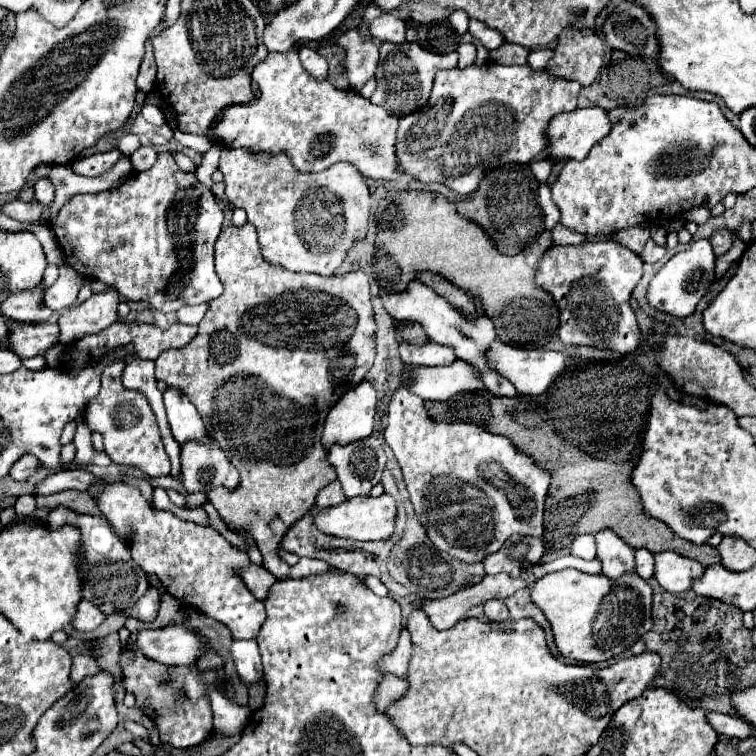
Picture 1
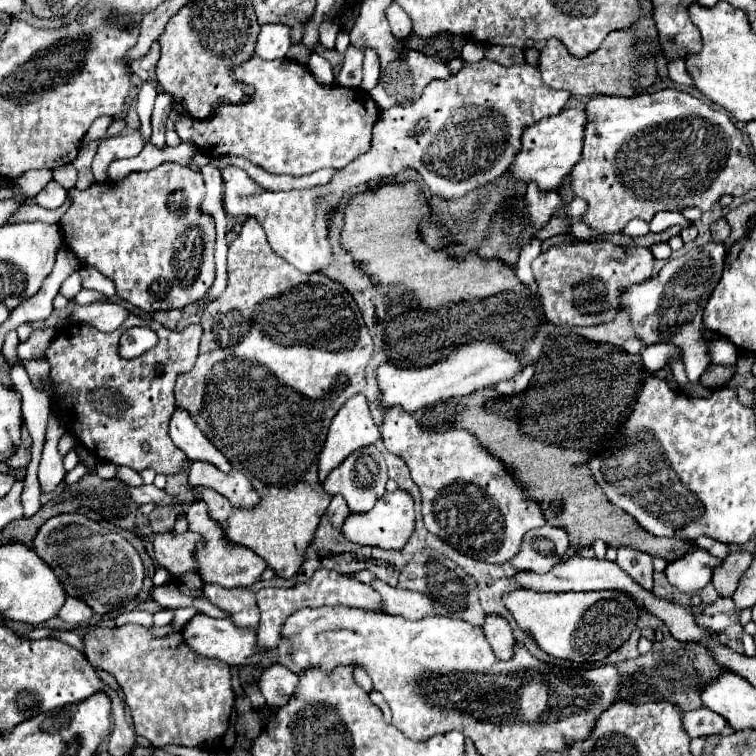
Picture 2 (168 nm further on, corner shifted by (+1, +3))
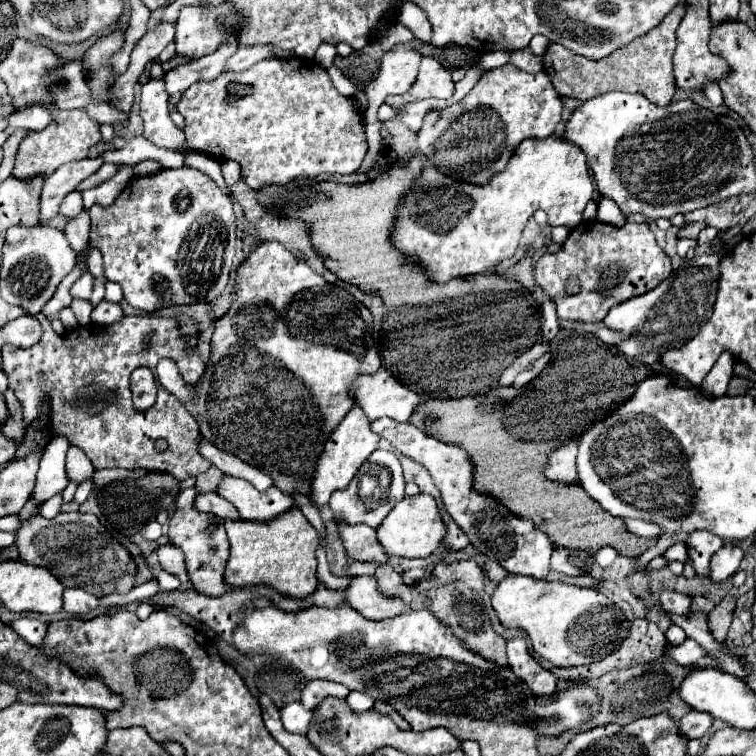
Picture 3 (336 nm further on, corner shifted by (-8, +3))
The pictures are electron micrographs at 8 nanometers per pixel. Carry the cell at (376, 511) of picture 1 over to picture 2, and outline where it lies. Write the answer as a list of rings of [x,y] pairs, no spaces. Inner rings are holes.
[[[392,491],[384,493],[372,511],[366,513],[350,513],[348,519],[344,519],[340,533],[358,545],[376,545],[382,549],[402,549],[404,543],[408,541],[410,533],[414,529],[414,501],[406,491]]]

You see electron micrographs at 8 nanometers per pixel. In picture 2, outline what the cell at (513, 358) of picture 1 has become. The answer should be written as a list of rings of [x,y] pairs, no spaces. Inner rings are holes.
[[[470,341],[450,349],[444,359],[438,359],[434,365],[402,369],[392,363],[380,365],[374,373],[378,377],[382,403],[384,407],[402,405],[406,411],[416,411],[420,407],[434,405],[438,401],[446,401],[448,397],[464,397],[478,389],[486,389],[498,385],[502,381],[512,381],[516,375],[524,371],[520,357],[494,341]]]

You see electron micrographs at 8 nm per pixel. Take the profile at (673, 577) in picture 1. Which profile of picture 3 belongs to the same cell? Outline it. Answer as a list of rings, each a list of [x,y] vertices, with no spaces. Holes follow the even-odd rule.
[[[725,543],[711,559],[711,581],[727,581],[733,573],[737,573],[741,559],[743,551],[737,547],[737,543]]]

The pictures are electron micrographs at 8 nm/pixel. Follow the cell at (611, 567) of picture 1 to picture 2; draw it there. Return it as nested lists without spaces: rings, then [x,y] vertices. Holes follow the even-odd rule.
[[[618,547],[616,549],[616,565],[626,571],[640,587],[652,589],[652,555],[644,555],[640,551],[632,551],[630,547]]]

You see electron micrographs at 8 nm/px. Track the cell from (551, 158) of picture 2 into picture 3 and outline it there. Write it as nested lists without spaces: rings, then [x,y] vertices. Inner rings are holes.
[[[555,135],[541,141],[525,139],[513,151],[513,157],[509,159],[503,173],[497,173],[485,185],[457,181],[449,175],[443,175],[435,167],[423,167],[421,175],[413,181],[413,187],[405,193],[401,207],[397,209],[391,231],[391,243],[397,245],[397,251],[405,255],[409,261],[421,265],[429,281],[443,285],[455,277],[485,273],[495,263],[513,257],[519,247],[521,233],[529,217],[537,209],[543,209],[547,213],[547,221],[551,227],[563,225],[567,229],[573,229],[583,221],[583,209],[591,199],[593,181],[587,171],[585,153],[577,145]]]

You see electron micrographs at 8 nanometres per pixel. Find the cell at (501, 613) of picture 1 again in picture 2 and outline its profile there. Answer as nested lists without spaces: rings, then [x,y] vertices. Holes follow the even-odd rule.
[[[486,615],[484,621],[484,635],[490,643],[490,647],[494,649],[494,653],[500,659],[510,659],[512,657],[512,643],[514,643],[514,635],[512,629],[508,625],[508,621],[500,615]]]

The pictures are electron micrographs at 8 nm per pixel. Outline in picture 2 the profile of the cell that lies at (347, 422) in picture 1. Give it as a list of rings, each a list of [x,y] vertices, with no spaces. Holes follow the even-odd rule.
[[[354,395],[352,399],[348,399],[344,403],[344,407],[340,407],[340,411],[336,413],[336,417],[332,419],[330,423],[330,431],[328,431],[328,437],[326,437],[326,443],[324,443],[324,449],[320,453],[320,463],[318,463],[318,473],[320,473],[320,481],[326,479],[326,475],[336,467],[340,465],[352,451],[360,449],[360,447],[366,447],[370,443],[376,443],[380,437],[380,431],[378,427],[374,425],[374,419],[372,419],[372,413],[370,413],[370,403],[366,399],[366,395]]]

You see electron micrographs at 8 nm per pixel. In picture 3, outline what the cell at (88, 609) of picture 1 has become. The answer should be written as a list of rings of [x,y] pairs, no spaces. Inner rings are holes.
[[[67,587],[63,593],[63,609],[71,615],[83,615],[93,611],[99,605],[99,599],[83,589]]]

